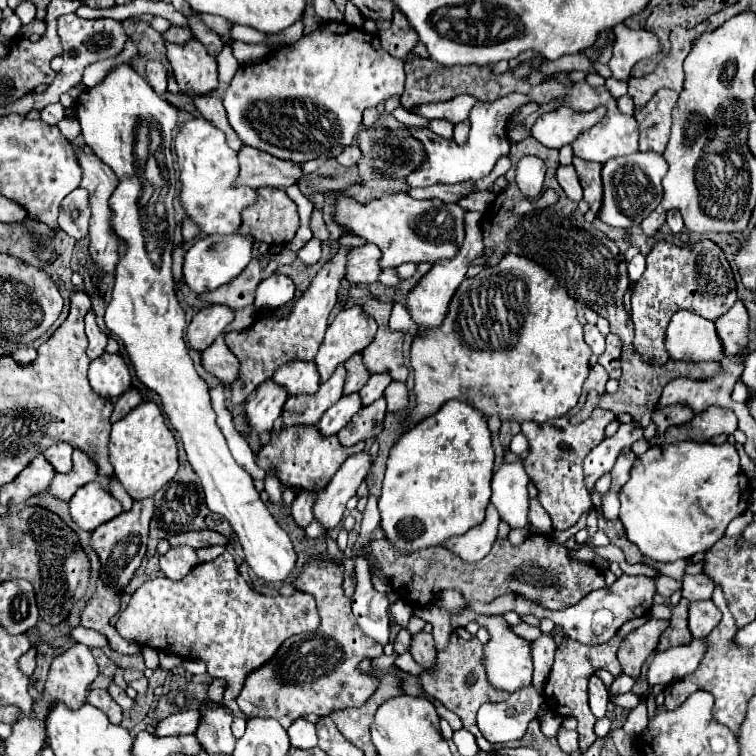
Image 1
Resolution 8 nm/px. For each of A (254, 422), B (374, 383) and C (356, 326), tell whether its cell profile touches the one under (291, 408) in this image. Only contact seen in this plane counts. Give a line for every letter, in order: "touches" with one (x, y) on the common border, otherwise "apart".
A: touches (283, 405)
B: apart
C: touches (332, 374)

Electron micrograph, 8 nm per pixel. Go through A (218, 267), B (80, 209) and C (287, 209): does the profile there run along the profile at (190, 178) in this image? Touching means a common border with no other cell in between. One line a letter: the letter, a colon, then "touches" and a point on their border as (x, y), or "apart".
A: touches (222, 234)
B: apart
C: touches (245, 207)

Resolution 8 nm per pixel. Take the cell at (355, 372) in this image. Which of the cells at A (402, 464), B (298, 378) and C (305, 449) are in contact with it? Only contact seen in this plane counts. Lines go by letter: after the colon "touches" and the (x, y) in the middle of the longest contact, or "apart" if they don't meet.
A: apart
B: apart
C: apart

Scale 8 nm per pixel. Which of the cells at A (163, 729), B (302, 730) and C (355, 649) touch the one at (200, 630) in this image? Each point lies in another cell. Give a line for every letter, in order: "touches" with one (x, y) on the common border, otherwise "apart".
A: apart
B: apart
C: touches (288, 638)

